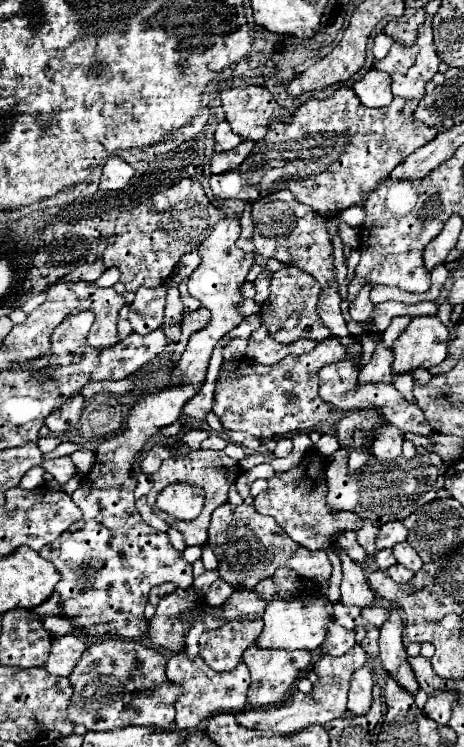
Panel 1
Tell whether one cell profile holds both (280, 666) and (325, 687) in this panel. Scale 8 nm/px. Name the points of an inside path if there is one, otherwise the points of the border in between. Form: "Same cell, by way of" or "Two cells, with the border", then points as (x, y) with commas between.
Two cells, with the border (311, 667), (315, 658)

